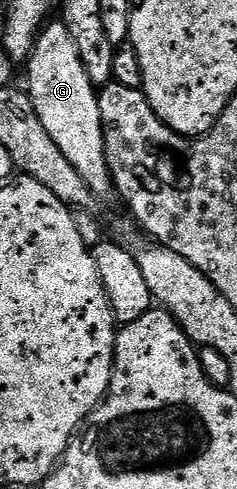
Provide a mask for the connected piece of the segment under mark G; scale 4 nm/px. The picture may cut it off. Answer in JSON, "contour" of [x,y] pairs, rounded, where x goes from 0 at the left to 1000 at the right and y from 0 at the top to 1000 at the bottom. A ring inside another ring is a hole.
{"contour":[[[211,43],[156,72],[156,92],[122,115],[114,141],[114,190],[148,229],[165,229],[165,245],[181,245],[181,262],[198,262],[215,286],[249,294],[249,311],[283,319],[283,329],[333,360],[350,360],[367,384],[384,384],[409,407],[481,403],[477,356],[443,317],[414,186],[367,155],[350,123],[333,123],[333,98],[316,98],[316,82],[300,82],[300,65],[283,65],[270,45]]]}

